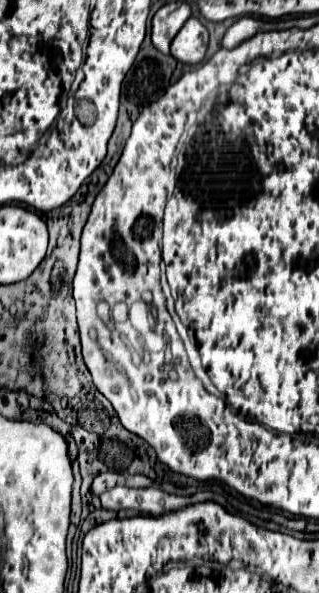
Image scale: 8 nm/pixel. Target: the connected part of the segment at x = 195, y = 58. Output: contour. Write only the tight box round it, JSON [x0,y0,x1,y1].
[170,18,208,64]

